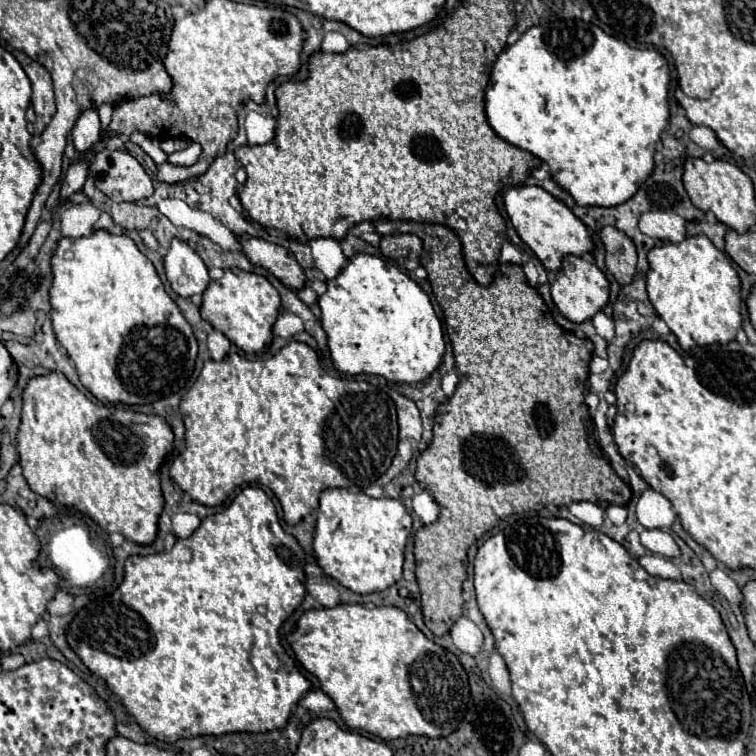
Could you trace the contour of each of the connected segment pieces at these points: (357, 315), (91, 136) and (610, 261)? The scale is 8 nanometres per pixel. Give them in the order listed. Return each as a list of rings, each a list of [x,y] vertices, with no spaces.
[[[359,253],[349,259],[337,279],[329,281],[327,287],[327,293],[319,297],[321,323],[329,337],[331,359],[339,371],[351,375],[381,375],[393,383],[419,383],[429,379],[441,367],[445,355],[441,321],[427,293],[423,293],[423,289],[395,265],[379,257]]]
[[[87,111],[79,117],[71,137],[73,137],[73,143],[75,143],[75,149],[77,149],[77,155],[85,155],[89,153],[89,149],[99,141],[99,131],[101,131],[101,125],[99,125],[99,117],[97,117],[97,111]]]
[[[603,227],[599,237],[607,249],[605,263],[609,271],[619,285],[629,285],[633,281],[637,265],[637,251],[633,241],[625,233],[619,233],[619,229],[615,227]]]

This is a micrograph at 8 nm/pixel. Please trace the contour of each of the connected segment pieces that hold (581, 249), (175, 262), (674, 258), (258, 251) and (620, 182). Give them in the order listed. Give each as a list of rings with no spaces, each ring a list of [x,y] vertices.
[[[521,185],[511,187],[503,195],[503,203],[507,209],[507,215],[517,229],[519,237],[533,249],[533,253],[541,259],[543,267],[547,271],[559,271],[561,261],[565,255],[585,255],[593,251],[593,241],[589,235],[589,229],[581,219],[573,215],[573,211],[559,199],[555,199],[551,193],[547,193],[541,187],[535,185]]]
[[[181,239],[171,241],[163,263],[173,291],[181,297],[201,295],[211,281],[203,259]]]
[[[705,235],[699,237],[687,237],[681,243],[663,243],[649,253],[649,273],[647,273],[647,293],[649,301],[653,303],[659,317],[669,325],[669,329],[679,339],[679,345],[689,351],[693,347],[705,347],[705,345],[725,345],[735,341],[737,331],[743,325],[741,319],[741,281],[737,271],[733,269],[731,261],[725,257],[723,251],[719,251]]]
[[[247,235],[243,237],[243,245],[247,245],[247,249],[243,249],[243,253],[249,257],[249,261],[253,265],[265,267],[275,277],[279,277],[283,281],[283,285],[287,285],[289,289],[299,291],[305,287],[305,283],[307,283],[305,273],[291,251],[287,251],[285,247],[281,247],[277,243],[269,243],[269,241],[247,237]]]
[[[561,19],[561,21],[555,21],[553,25],[531,27],[527,33],[521,35],[521,39],[517,43],[503,49],[503,53],[497,57],[497,61],[493,65],[491,79],[487,85],[485,113],[487,113],[489,125],[493,127],[493,131],[501,139],[505,139],[507,143],[511,143],[523,151],[529,151],[531,155],[535,155],[543,163],[547,163],[553,179],[573,195],[577,205],[615,207],[615,205],[621,205],[623,201],[631,199],[637,193],[637,189],[647,181],[647,177],[653,173],[655,147],[657,147],[661,133],[669,125],[669,103],[667,103],[669,83],[671,83],[669,63],[659,51],[655,51],[655,49],[633,49],[625,41],[621,41],[613,35],[607,35],[601,27],[597,27],[593,23],[585,23],[581,19]]]

